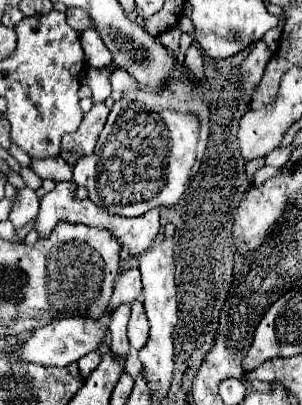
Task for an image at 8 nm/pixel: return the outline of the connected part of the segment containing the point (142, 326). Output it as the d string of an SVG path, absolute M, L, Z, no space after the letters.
M133 301L133 305L131 305L131 319L127 325L127 337L129 337L129 343L135 351L139 351L149 339L149 321L145 317L145 309L143 309L141 301Z

